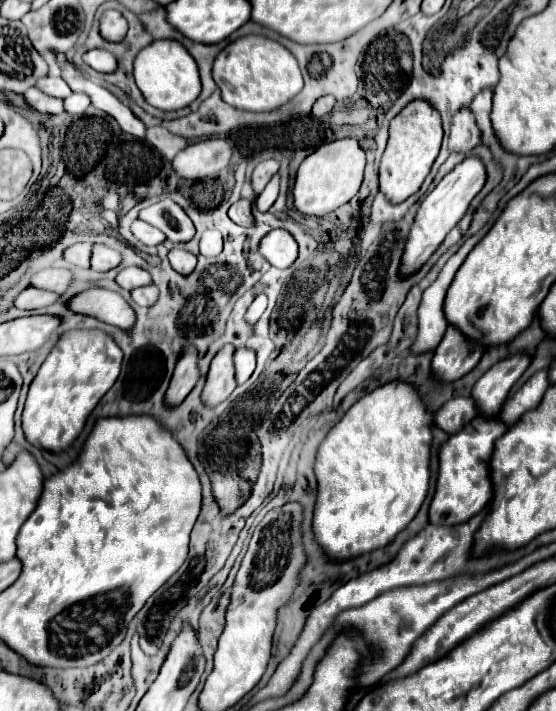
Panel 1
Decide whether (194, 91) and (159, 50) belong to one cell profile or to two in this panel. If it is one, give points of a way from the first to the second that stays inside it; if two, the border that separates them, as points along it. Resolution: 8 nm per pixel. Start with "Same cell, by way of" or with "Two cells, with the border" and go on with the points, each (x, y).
Same cell, by way of (180, 74)

